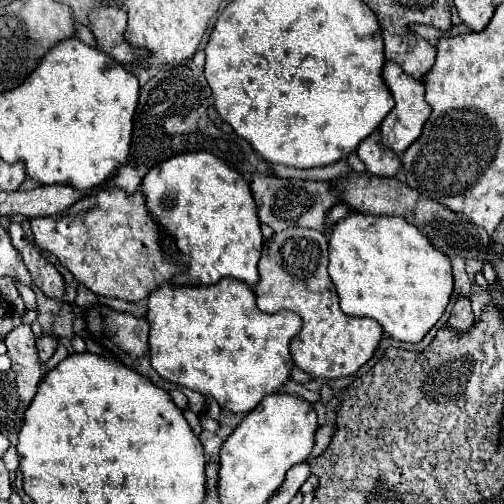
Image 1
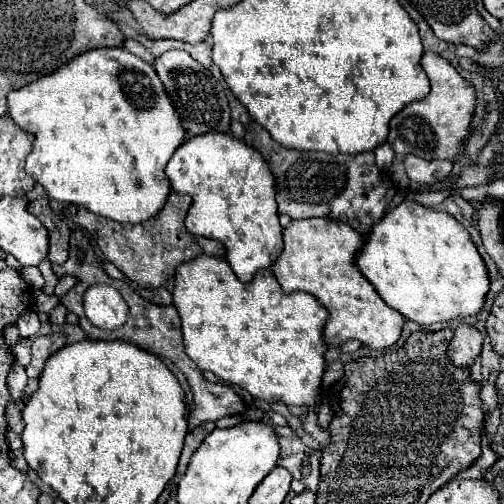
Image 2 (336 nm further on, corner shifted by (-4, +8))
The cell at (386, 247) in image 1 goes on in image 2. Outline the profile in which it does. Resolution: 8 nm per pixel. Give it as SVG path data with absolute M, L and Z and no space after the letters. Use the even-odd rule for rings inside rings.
M411 200L401 202L389 214L385 214L379 224L375 224L371 236L365 240L365 246L357 256L357 266L391 308L421 326L449 322L463 316L477 316L489 292L489 272L469 232L451 214L425 208Z

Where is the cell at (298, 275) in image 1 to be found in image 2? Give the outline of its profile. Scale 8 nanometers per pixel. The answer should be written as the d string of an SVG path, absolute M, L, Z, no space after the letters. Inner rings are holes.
M307 218L293 220L283 232L283 240L285 248L273 264L273 274L285 292L309 292L329 308L325 342L331 348L345 340L359 340L373 350L381 350L397 342L405 318L377 296L375 286L357 268L355 258L363 248L363 236L357 230L345 222L329 218Z

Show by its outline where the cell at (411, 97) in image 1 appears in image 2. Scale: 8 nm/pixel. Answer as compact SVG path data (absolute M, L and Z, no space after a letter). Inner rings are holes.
M425 52L421 58L421 66L429 76L431 94L419 102L411 102L391 120L391 130L387 142L395 152L395 160L391 164L391 178L399 188L409 186L409 178L403 174L403 158L419 156L425 160L449 160L455 162L465 154L465 142L469 138L471 120L475 114L475 88L467 82L445 58L437 58L435 52Z

